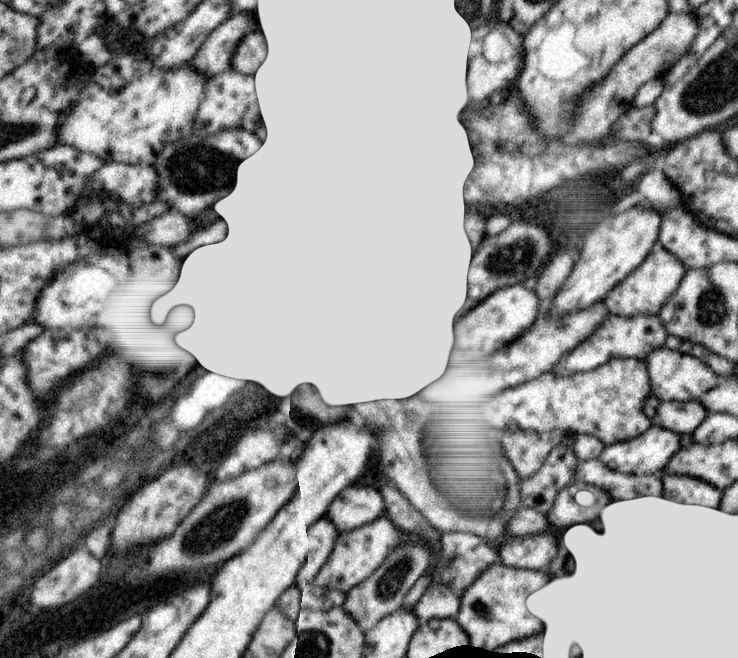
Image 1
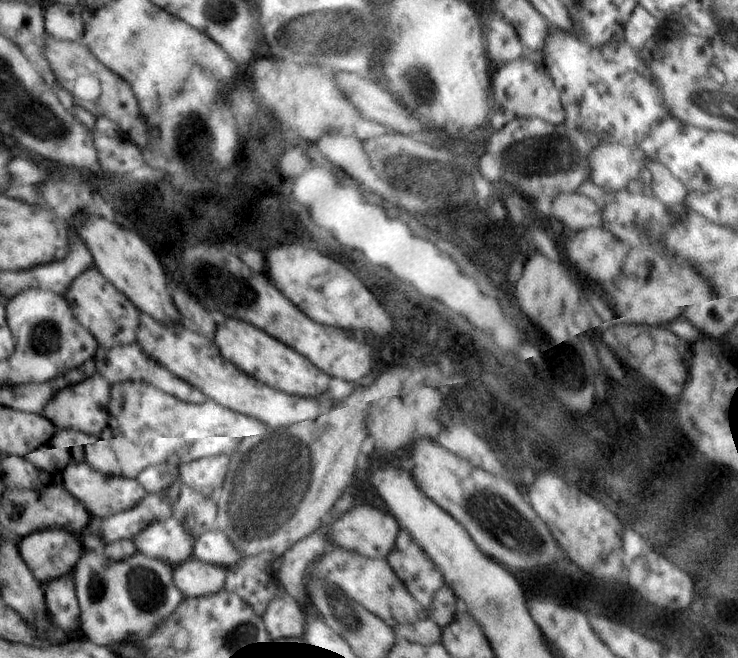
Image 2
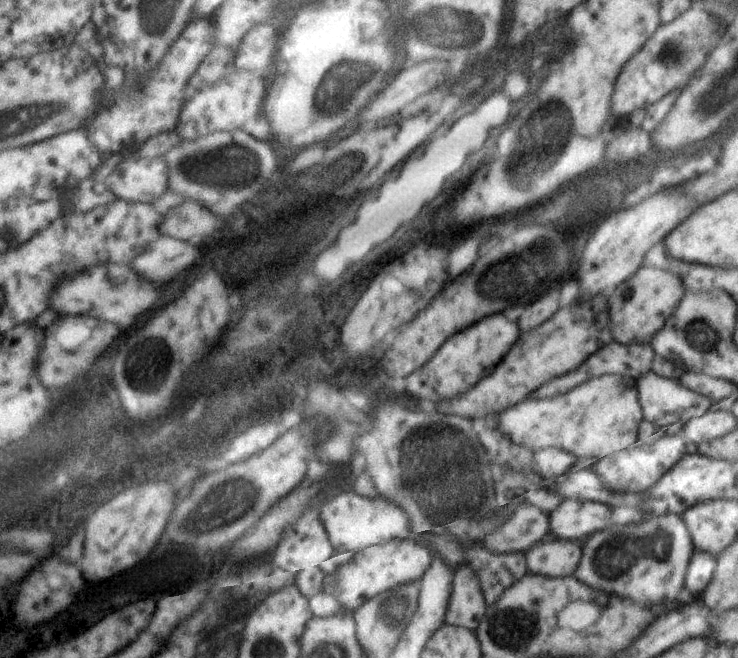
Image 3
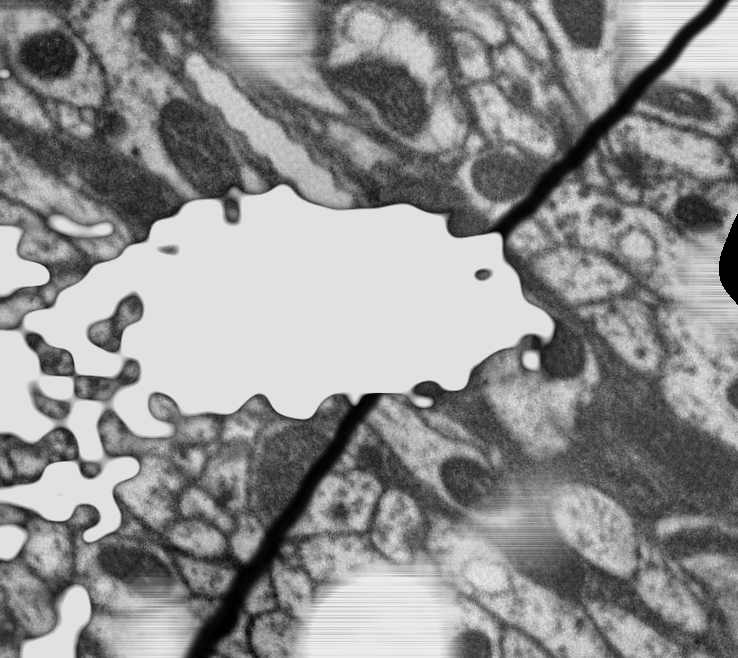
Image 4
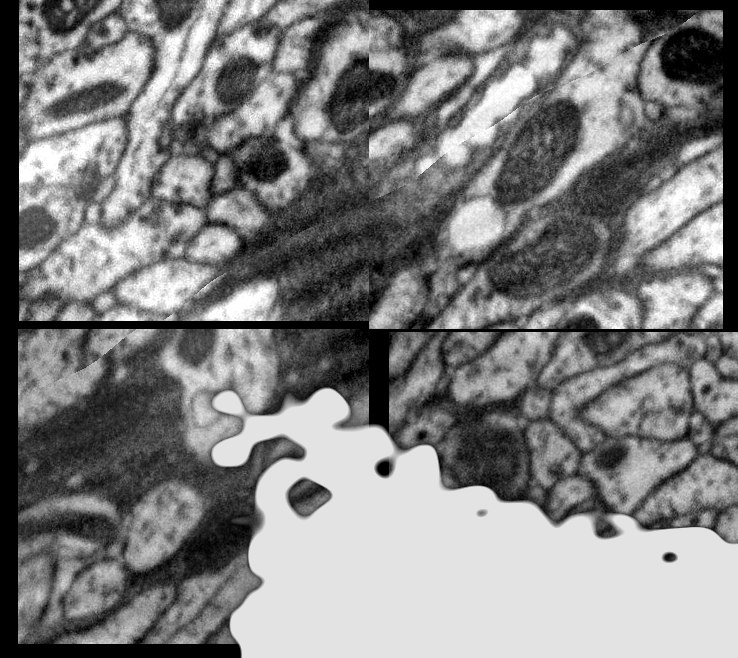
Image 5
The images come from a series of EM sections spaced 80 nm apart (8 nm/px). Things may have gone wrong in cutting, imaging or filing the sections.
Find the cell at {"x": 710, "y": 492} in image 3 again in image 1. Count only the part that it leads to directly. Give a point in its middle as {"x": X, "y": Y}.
{"x": 720, "y": 465}

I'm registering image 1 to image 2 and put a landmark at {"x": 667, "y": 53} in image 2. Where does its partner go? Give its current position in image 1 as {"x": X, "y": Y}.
{"x": 74, "y": 80}

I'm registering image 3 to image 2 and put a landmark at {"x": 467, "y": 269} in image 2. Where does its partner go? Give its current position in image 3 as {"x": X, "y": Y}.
{"x": 281, "y": 278}

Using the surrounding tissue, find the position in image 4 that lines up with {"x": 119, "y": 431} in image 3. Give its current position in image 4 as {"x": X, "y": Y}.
{"x": 593, "y": 417}

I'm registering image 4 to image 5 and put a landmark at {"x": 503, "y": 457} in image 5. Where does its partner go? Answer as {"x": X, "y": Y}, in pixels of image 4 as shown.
{"x": 281, "y": 475}

